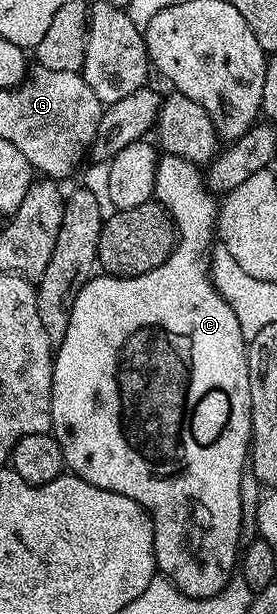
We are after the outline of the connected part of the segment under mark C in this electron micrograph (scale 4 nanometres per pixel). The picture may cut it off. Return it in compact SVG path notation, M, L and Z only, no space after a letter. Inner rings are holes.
M162 153L157 160L157 171L155 172L155 184L153 185L153 193L156 201L160 202L166 210L169 211L170 218L173 219L175 227L176 242L171 252L171 256L163 264L159 264L159 268L155 268L146 274L140 274L134 278L114 278L112 276L94 276L89 279L89 282L77 294L75 304L71 308L71 320L67 324L67 336L63 336L63 344L56 347L55 357L53 359L53 387L51 388L51 420L53 421L52 436L57 439L59 448L62 449L64 465L68 467L77 477L87 480L87 484L95 484L95 488L103 488L111 492L119 492L119 496L127 496L131 500L135 500L141 505L146 514L153 520L153 555L157 558L157 570L170 582L174 582L188 598L214 598L215 595L221 593L221 589L229 582L229 579L234 577L235 571L239 566L239 551L242 549L241 541L241 521L243 520L243 504L241 496L243 487L241 481L244 480L245 474L247 478L247 459L249 456L249 443L253 436L251 428L251 384L249 383L249 356L247 353L247 339L243 336L243 332L239 328L239 320L235 320L235 312L231 312L231 304L227 304L227 300L223 300L220 292L213 287L213 280L209 276L209 255L215 245L215 231L217 228L217 212L219 209L218 203L215 201L214 195L209 193L208 186L205 185L205 179L198 163L188 162L174 154Z

